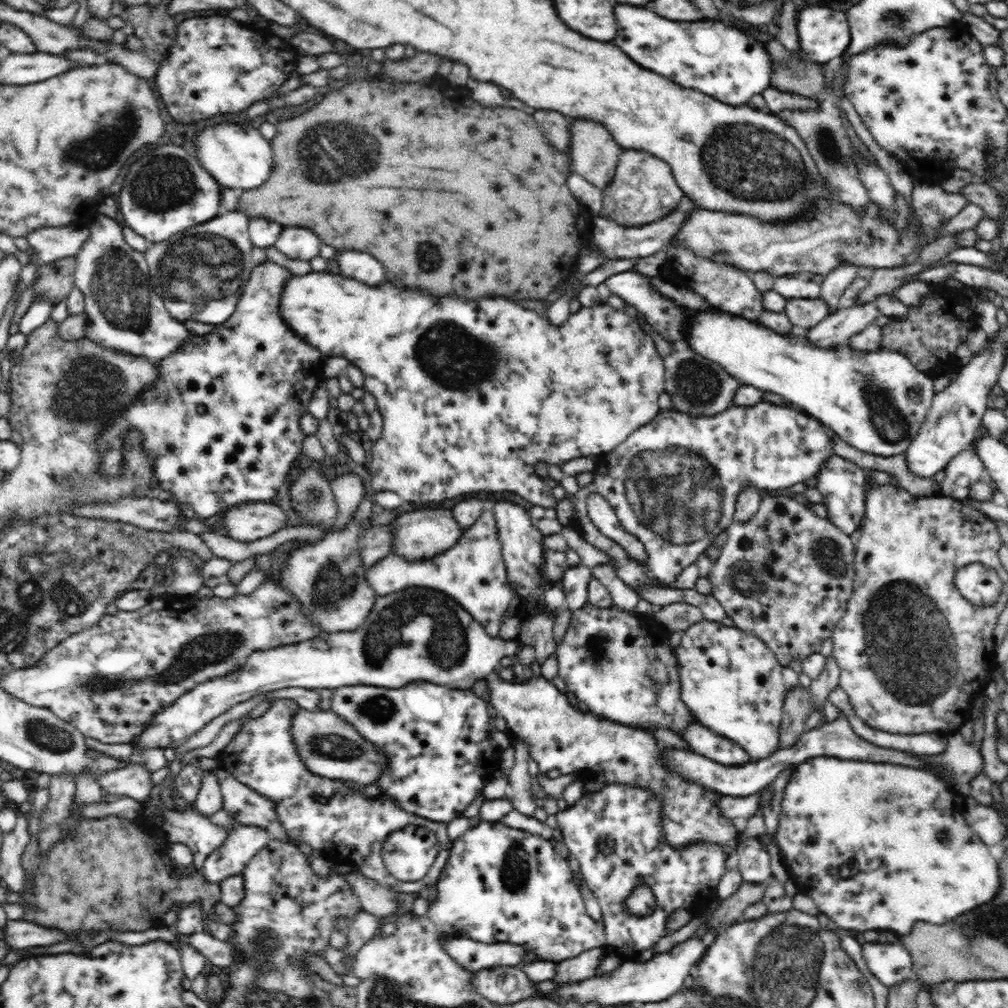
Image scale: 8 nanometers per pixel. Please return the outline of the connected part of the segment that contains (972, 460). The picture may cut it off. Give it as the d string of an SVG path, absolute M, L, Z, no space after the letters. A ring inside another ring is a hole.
M974 444L960 452L945 469L945 478L940 484L940 495L965 500L972 483L985 477L985 467L974 449Z

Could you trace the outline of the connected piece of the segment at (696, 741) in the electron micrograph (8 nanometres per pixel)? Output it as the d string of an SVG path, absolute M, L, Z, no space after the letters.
M692 720L682 732L678 732L700 755L723 765L738 766L749 762L750 755L744 748L726 736L716 735L709 728Z

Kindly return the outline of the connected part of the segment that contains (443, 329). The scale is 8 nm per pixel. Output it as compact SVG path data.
M331 269L323 272L312 271L310 274L293 275L286 280L284 288L282 288L282 294L280 294L280 316L283 318L290 330L292 330L299 338L302 338L307 342L308 345L315 347L319 350L324 357L342 357L350 361L350 364L356 366L362 371L364 375L364 386L363 389L372 394L376 398L376 404L383 418L383 429L378 440L374 441L372 447L372 462L368 465L368 471L370 476L370 488L374 492L390 491L395 492L398 496L401 496L406 502L413 502L413 504L428 504L428 502L442 502L442 500L452 500L452 498L458 498L458 496L482 496L482 492L488 492L488 495L495 495L496 492L512 492L512 494L518 494L518 496L524 496L524 500L532 502L534 506L542 506L548 513L554 510L556 504L560 502L554 498L549 492L549 488L543 483L541 477L536 474L536 464L543 461L548 465L561 466L575 458L587 457L590 455L599 456L602 453L608 453L614 450L621 442L624 442L626 438L630 436L635 430L638 430L642 425L648 424L659 412L660 408L658 400L660 396L665 392L665 367L663 364L663 358L660 357L656 350L655 343L647 338L644 330L639 325L639 322L627 314L624 310L618 310L612 308L606 302L600 302L597 305L591 307L580 307L580 309L571 314L568 320L561 326L554 326L550 323L546 316L542 316L537 310L529 310L528 308L522 307L520 303L512 301L509 298L503 296L497 297L482 297L476 300L464 299L464 297L454 297L452 295L446 295L444 297L435 297L428 291L420 292L420 290L410 290L410 288L396 288L392 284L382 284L382 286L368 286L367 284L358 282L350 277L340 275L337 270Z

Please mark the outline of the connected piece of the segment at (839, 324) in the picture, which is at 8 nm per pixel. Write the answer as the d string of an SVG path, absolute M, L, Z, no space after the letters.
M874 302L853 304L828 314L817 326L801 331L814 347L832 349L844 345L852 336L859 334L874 323L881 314Z

